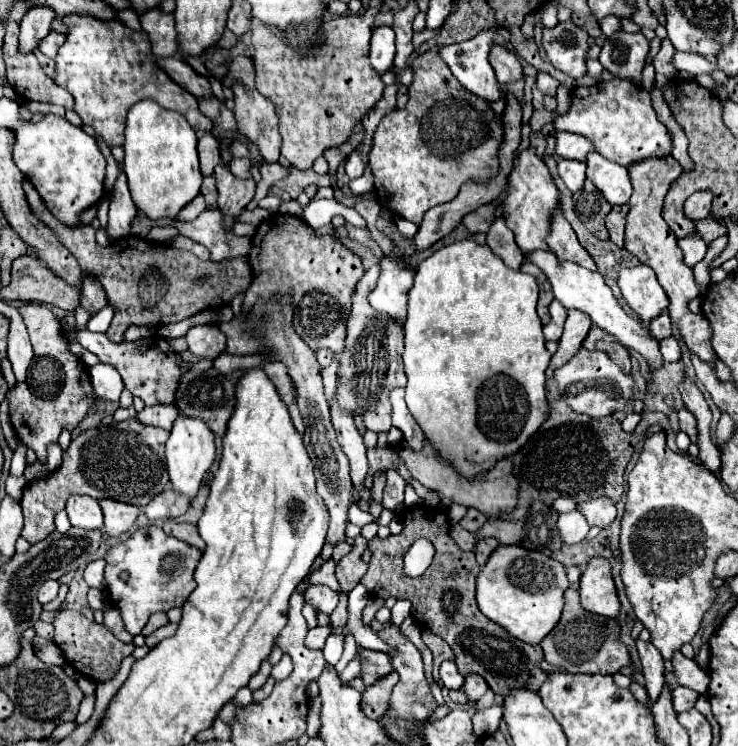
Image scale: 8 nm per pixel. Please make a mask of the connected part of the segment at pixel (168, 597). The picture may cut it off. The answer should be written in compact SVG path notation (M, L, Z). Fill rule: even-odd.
M145 527L135 531L125 543L115 545L105 561L105 581L115 607L119 607L125 627L129 633L139 635L149 617L157 611L169 611L173 607L183 607L189 593L195 589L193 573L199 565L201 553L191 545L165 535L163 529ZM121 571L129 573L129 579L123 581Z

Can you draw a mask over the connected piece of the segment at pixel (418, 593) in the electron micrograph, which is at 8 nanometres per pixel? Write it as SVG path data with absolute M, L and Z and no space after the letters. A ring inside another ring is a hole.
M427 505L409 507L403 515L403 527L405 529L401 535L391 535L387 539L375 537L369 541L371 561L365 577L361 579L361 585L369 593L383 599L409 599L413 605L413 617L425 629L431 629L441 639L445 639L447 645L453 649L455 663L463 677L473 673L481 675L491 691L501 697L507 697L513 689L539 691L539 687L549 679L549 673L541 669L541 647L511 637L503 627L499 627L479 611L475 601L475 577L479 573L479 565L473 551L461 551L447 535L451 529L447 513ZM419 537L425 537L435 545L435 557L429 571L425 571L421 577L407 577L403 573L403 557L411 543ZM453 569L459 571L455 579L451 577Z

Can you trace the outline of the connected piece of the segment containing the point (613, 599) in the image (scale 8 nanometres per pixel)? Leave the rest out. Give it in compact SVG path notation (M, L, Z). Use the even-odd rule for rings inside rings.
M591 559L585 573L579 581L579 595L581 605L589 613L597 613L603 617L617 617L619 615L619 599L615 591L615 583L611 577L611 567L605 559Z

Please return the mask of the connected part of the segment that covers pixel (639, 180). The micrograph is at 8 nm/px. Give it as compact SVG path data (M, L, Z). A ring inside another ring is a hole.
M663 157L663 159L637 161L637 163L629 165L627 171L629 171L629 177L631 177L633 195L629 199L629 213L625 217L625 221L627 221L625 249L631 251L641 263L649 265L657 273L657 279L661 283L661 287L665 289L667 297L669 297L669 315L677 323L677 327L681 331L681 337L683 337L685 345L689 347L689 351L699 355L701 361L713 363L717 357L715 357L715 353L711 349L711 343L709 343L709 339L711 339L709 321L705 321L703 315L693 315L687 309L687 303L691 299L699 297L701 291L705 291L707 287L701 287L695 281L691 267L687 267L683 263L683 255L681 255L681 249L677 247L677 239L673 237L673 233L669 231L669 227L665 225L665 221L661 217L663 197L665 197L669 185L683 173L683 167L673 157Z

